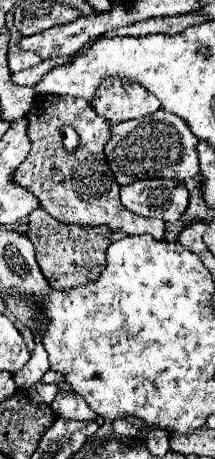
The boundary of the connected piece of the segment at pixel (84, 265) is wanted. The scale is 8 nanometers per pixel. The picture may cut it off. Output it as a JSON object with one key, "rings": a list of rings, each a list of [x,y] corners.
{"rings":[[[37,208],[35,212],[29,214],[29,224],[25,234],[35,246],[37,264],[43,276],[57,290],[69,290],[87,284],[89,280],[97,278],[97,274],[101,274],[101,270],[105,268],[105,252],[111,244],[109,242],[111,230],[107,228],[85,228],[77,224],[63,224],[57,222],[43,208]]]}

